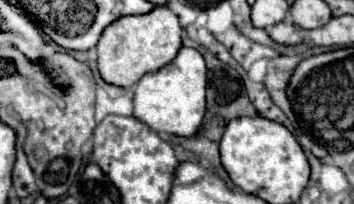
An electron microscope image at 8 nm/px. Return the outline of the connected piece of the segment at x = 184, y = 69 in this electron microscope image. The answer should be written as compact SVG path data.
M181 47L177 57L155 73L145 73L135 85L135 111L133 115L155 129L157 133L173 133L179 137L197 135L205 115L205 87L207 69L205 59L197 49Z

